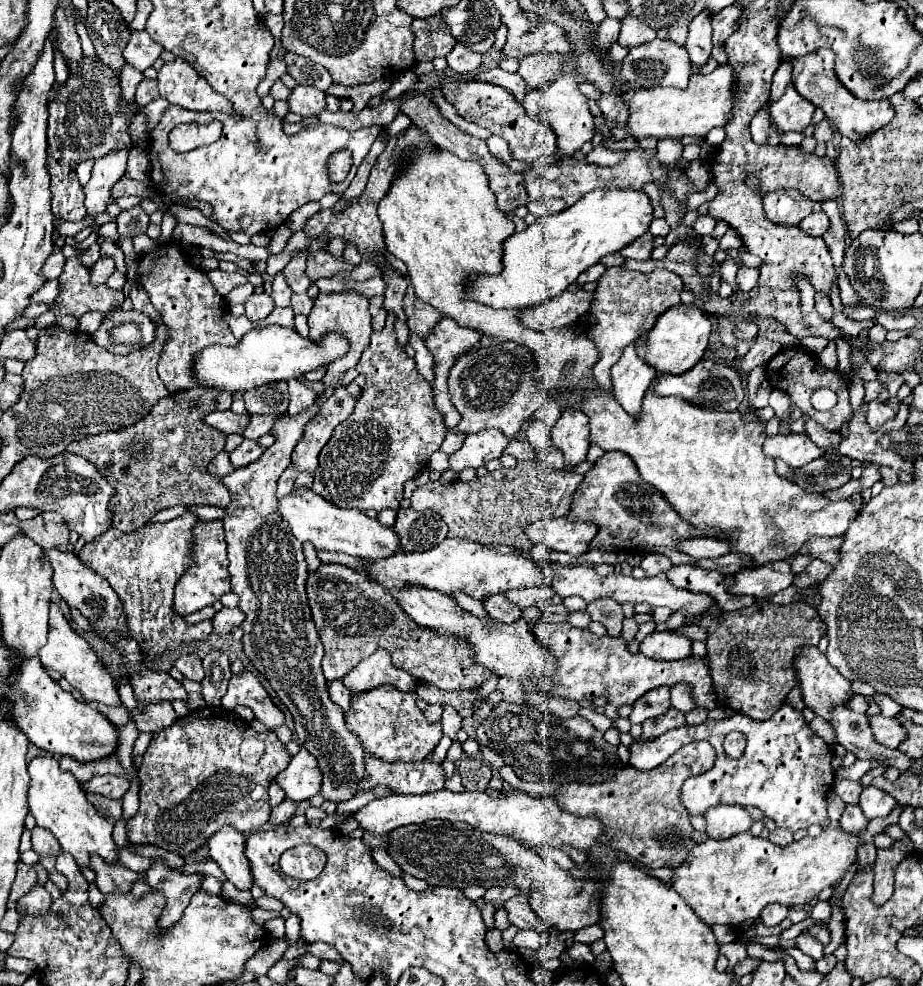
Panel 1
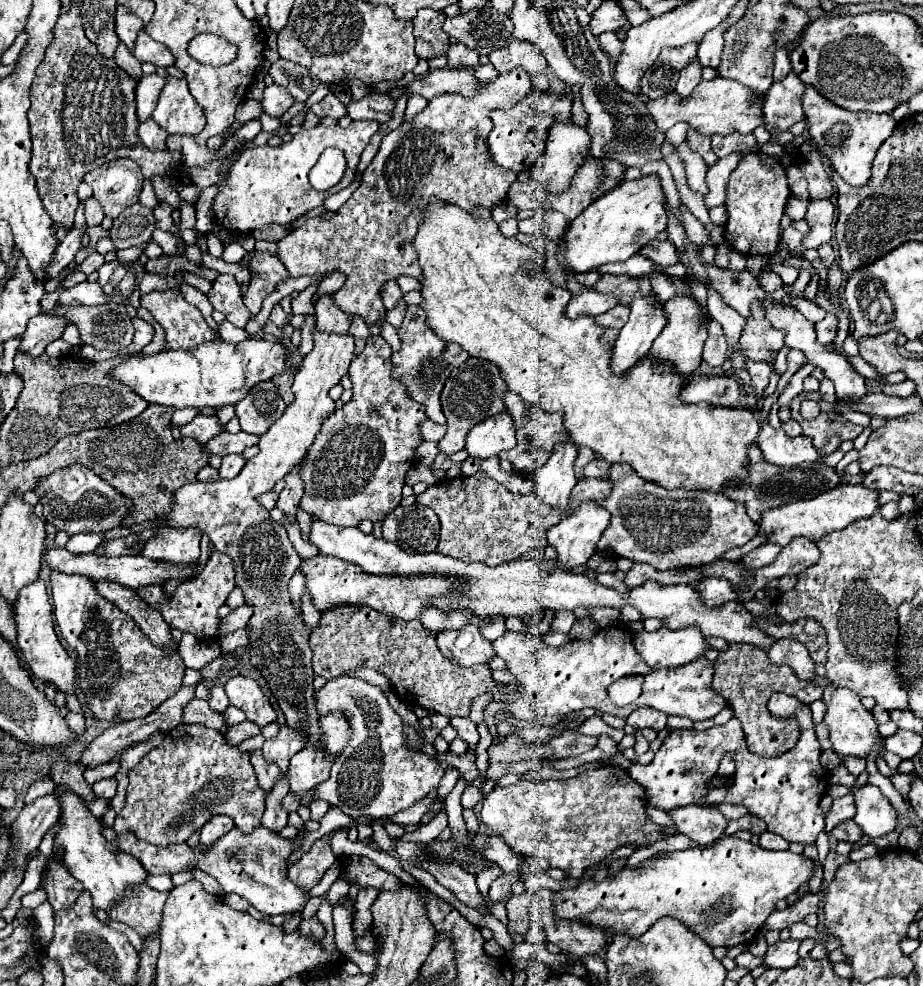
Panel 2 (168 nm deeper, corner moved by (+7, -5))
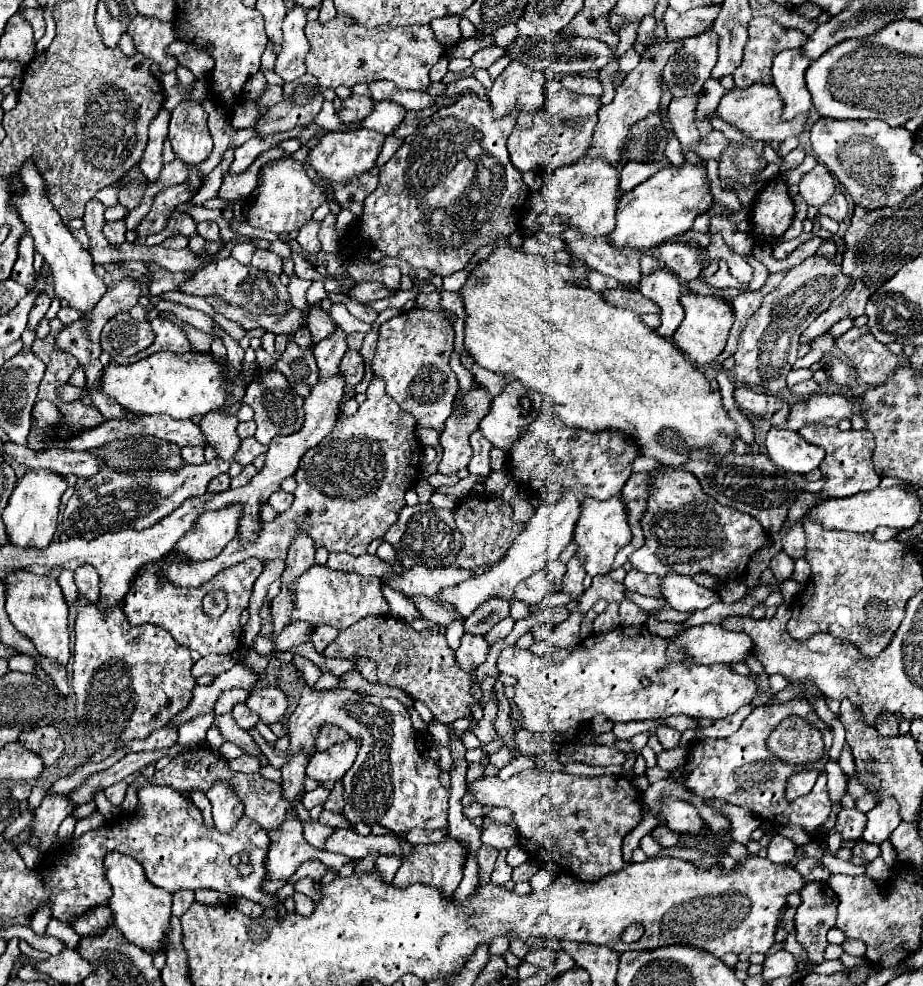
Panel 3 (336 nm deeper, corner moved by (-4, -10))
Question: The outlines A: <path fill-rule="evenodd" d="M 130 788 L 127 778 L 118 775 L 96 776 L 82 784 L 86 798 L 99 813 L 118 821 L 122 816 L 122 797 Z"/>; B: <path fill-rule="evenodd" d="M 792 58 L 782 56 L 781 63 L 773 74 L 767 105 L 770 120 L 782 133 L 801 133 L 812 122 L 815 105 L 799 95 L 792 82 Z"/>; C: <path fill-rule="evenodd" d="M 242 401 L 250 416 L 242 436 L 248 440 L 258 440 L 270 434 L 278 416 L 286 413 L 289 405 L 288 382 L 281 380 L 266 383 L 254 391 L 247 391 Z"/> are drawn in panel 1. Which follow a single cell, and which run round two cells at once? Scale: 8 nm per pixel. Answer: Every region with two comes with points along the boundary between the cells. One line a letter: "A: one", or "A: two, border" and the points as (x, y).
A: two, border (86, 792), (91, 791), (110, 798), (121, 799)
B: two, border (791, 82), (776, 99), (769, 103)
C: two, border (250, 416), (252, 414), (275, 414), (277, 416)

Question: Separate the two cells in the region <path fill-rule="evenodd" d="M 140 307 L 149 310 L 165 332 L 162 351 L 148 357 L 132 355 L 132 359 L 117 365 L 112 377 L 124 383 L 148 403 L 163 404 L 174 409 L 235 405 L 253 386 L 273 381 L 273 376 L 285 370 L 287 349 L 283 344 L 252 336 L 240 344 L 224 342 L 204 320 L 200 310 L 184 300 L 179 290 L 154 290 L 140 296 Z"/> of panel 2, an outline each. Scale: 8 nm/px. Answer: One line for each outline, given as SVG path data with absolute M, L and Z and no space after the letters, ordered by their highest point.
M154 290L149 294L141 295L140 307L149 310L156 323L160 324L164 330L165 343L163 350L188 349L207 342L223 342L219 333L216 333L204 320L200 310L188 304L179 290Z
M252 336L240 344L207 342L194 348L168 349L148 357L132 355L132 359L117 365L112 377L124 383L148 403L163 404L174 409L235 405L253 386L273 381L273 376L285 370L287 349L283 344Z

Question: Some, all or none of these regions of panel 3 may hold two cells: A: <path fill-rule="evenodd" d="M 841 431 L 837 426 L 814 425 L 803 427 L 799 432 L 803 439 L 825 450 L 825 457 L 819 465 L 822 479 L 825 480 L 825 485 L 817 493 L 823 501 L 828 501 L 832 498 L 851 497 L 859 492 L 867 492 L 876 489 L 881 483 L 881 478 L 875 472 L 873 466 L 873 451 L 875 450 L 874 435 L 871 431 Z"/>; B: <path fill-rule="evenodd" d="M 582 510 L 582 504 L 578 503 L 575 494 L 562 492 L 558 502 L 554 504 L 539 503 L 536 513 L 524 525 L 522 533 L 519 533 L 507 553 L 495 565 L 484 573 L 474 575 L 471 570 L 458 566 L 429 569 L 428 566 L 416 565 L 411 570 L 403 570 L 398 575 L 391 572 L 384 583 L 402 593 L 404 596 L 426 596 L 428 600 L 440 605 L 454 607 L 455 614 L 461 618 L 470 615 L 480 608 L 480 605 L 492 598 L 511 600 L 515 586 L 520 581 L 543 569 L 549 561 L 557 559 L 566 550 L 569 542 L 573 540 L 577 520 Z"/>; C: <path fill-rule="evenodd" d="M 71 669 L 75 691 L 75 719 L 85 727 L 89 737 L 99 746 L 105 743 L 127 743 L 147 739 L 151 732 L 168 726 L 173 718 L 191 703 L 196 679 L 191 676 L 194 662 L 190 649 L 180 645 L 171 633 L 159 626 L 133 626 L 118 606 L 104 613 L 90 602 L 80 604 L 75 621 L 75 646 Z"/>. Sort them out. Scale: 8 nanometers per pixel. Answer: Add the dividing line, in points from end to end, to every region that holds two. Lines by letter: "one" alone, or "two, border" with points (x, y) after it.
A: one
B: two, border (474, 575), (451, 586), (446, 586), (437, 595), (439, 602)
C: one

